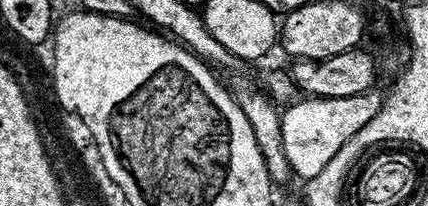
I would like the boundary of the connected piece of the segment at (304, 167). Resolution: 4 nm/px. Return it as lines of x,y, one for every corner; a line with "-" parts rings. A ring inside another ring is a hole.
370,92
342,98
305,96
286,105
280,111
283,152
287,152
287,164
291,164
294,175
298,179
308,180
322,172
343,144
347,144
379,112
382,101
380,93

